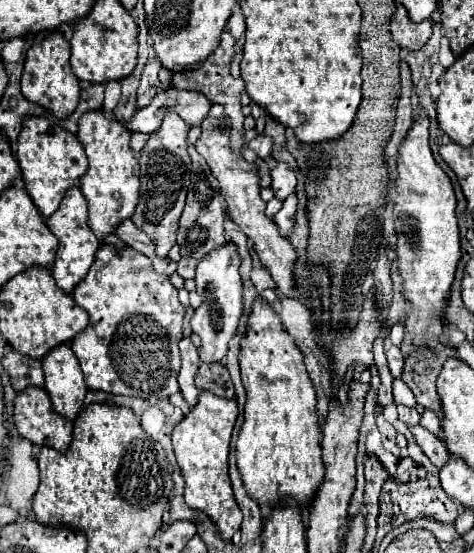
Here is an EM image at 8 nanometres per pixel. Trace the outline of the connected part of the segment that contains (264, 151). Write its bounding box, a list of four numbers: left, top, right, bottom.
[249,135,273,159]

